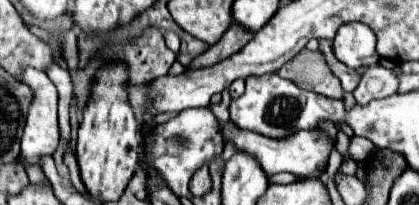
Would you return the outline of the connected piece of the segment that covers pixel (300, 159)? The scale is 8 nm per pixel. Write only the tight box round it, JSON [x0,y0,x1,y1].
[218,121,336,177]

